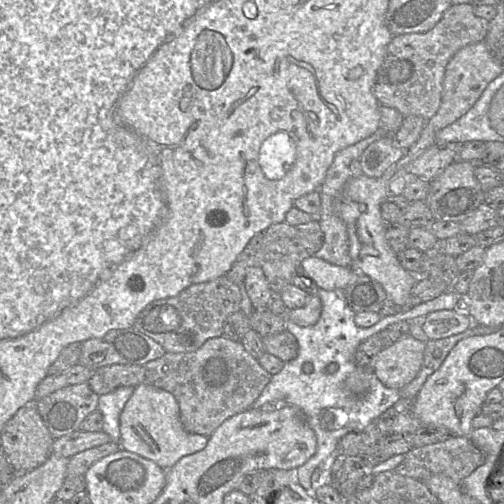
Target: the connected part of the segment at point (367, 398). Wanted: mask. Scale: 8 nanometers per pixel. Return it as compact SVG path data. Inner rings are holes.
M318 289L322 310L318 321L308 327L300 327L285 317L285 330L298 342L295 359L284 364L277 374L271 376L262 392L266 392L266 404L278 406L289 404L299 409L317 438L315 454L296 469L300 485L307 491L317 488L317 480L322 470L319 465L332 455L338 455L339 442L351 431L360 430L379 418L388 408L400 399L400 391L386 387L375 374L371 374L370 389L364 397L348 395L345 380L358 367L355 352L364 339L379 333L385 327L404 321L404 311L383 316L374 325L363 328L355 324L353 312L346 303L344 291Z

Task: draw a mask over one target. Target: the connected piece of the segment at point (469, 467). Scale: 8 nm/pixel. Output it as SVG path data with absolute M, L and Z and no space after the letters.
M448 436L445 440L422 447L412 448L394 469L398 474L417 480L425 480L433 474L443 474L460 485L460 482L477 467L484 464L486 454L468 437Z

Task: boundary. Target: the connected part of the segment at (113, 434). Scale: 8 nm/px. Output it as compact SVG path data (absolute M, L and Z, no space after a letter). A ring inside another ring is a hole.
M132 386L120 387L108 394L99 396L97 410L103 416L102 431L108 434L113 442L120 441L120 414L131 397L134 388Z

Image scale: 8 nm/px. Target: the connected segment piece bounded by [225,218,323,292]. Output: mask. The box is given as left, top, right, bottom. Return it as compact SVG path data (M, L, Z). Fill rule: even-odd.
M313 218L310 222L299 225L290 225L286 222L272 224L250 239L225 276L241 288L248 269L259 267L266 277L270 290L281 292L285 286L291 284L291 279L302 260L313 256L322 244L323 232L317 219Z

